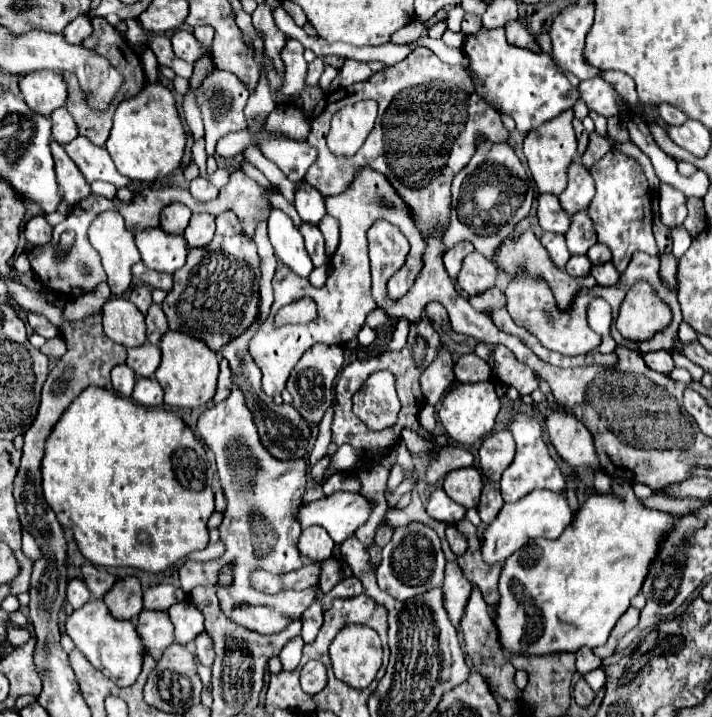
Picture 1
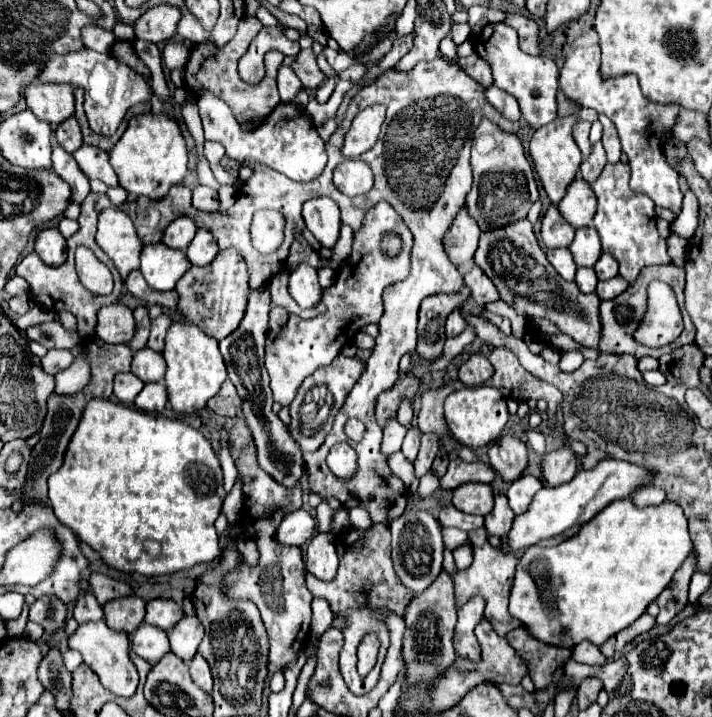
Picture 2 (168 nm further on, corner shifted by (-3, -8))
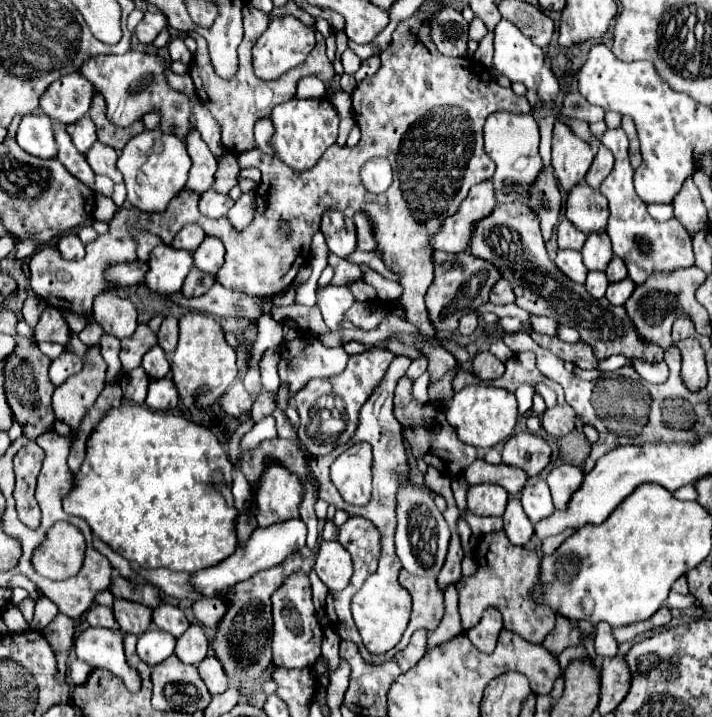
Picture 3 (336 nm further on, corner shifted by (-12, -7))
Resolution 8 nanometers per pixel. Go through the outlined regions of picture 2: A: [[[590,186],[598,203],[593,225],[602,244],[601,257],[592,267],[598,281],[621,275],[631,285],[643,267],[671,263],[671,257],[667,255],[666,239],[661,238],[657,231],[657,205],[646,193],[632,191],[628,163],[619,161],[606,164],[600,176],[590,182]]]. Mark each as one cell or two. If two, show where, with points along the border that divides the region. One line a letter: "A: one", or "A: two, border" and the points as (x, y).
A: two, border (602, 252), (607, 252), (612, 257), (617, 264), (619, 274)

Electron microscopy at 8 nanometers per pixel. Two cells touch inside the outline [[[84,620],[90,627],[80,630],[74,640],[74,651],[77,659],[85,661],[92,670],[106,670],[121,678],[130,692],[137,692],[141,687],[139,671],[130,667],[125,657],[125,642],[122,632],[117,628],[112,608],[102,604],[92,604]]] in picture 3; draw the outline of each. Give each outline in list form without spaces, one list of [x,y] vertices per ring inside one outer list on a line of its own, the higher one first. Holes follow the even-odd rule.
[[[92,604],[84,620],[92,627],[105,627],[109,630],[118,629],[112,608],[102,604]]]
[[[88,627],[80,630],[74,640],[77,659],[85,661],[92,670],[106,670],[121,678],[130,692],[141,687],[139,671],[130,667],[125,657],[122,632],[105,627]]]

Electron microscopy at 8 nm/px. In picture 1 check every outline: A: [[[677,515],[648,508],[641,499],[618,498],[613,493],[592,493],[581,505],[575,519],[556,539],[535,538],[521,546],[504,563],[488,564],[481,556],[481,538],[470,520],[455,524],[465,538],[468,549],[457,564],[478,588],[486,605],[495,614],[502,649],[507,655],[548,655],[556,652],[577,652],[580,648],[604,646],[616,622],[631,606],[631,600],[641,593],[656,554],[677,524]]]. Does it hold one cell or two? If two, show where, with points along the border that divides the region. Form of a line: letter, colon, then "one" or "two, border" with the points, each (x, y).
A: two, border (503, 563), (498, 579), (500, 597), (496, 609), (493, 611)

